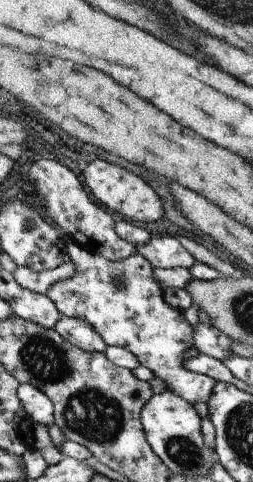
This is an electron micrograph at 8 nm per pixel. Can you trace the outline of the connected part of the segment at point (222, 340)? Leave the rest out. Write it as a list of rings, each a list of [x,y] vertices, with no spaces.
[[[212,325],[193,326],[193,347],[197,348],[200,354],[220,360],[221,362],[230,355],[233,339],[216,330]]]

